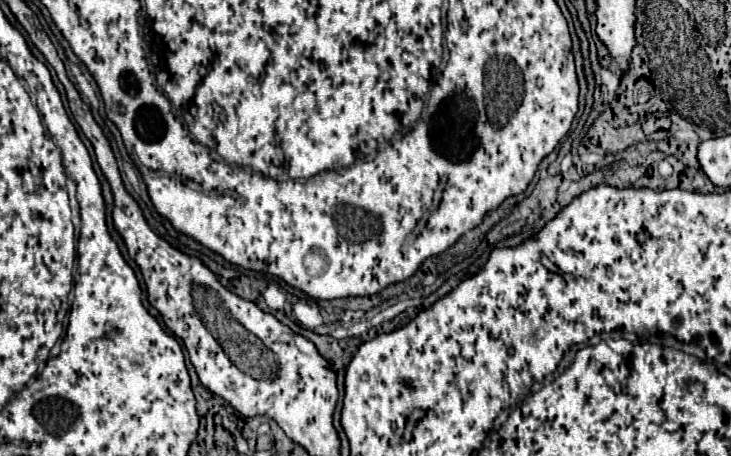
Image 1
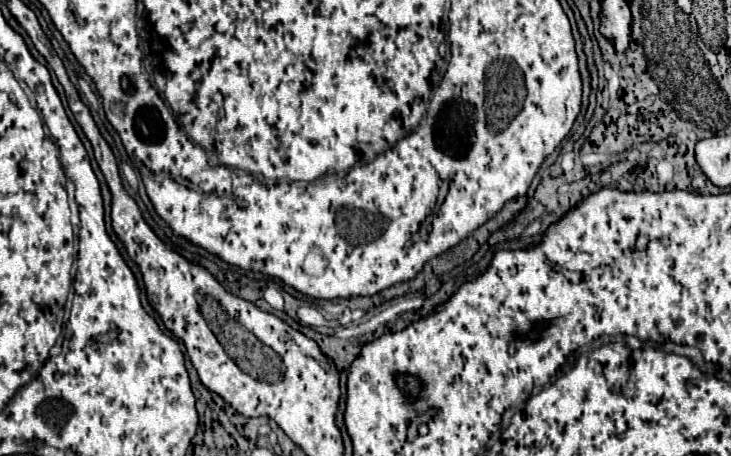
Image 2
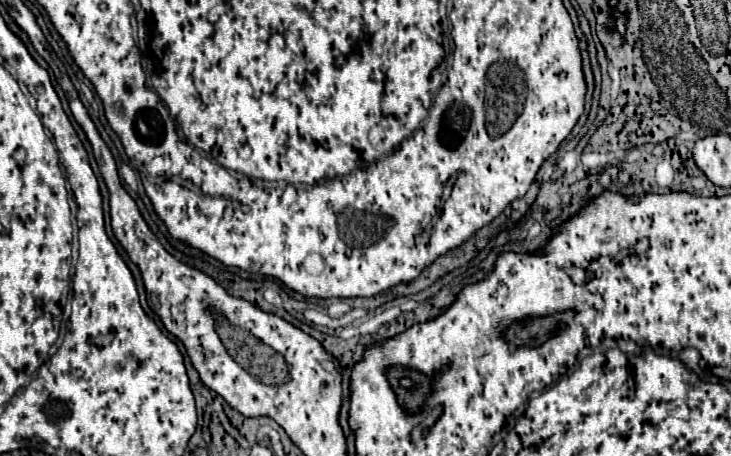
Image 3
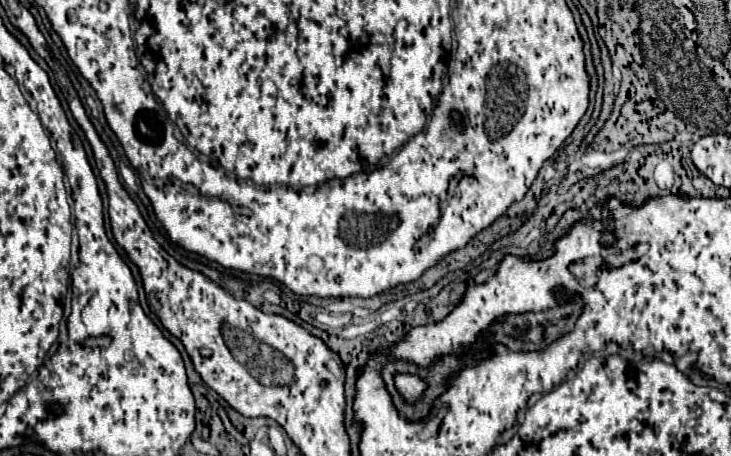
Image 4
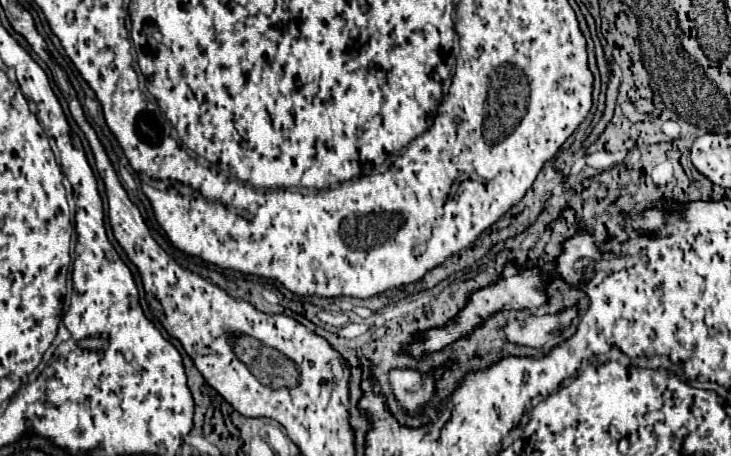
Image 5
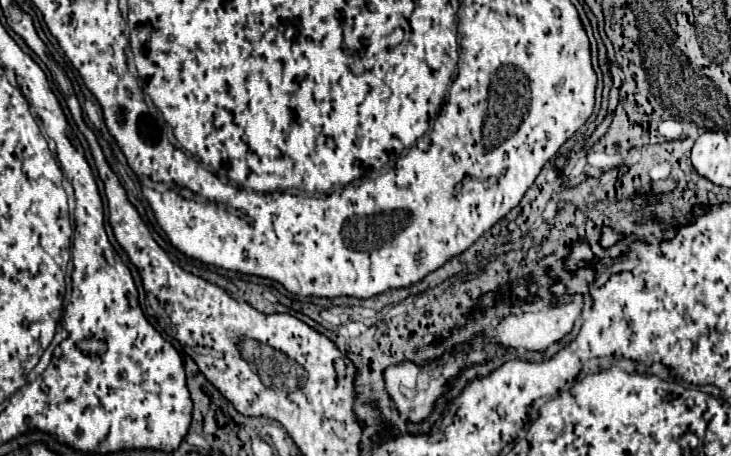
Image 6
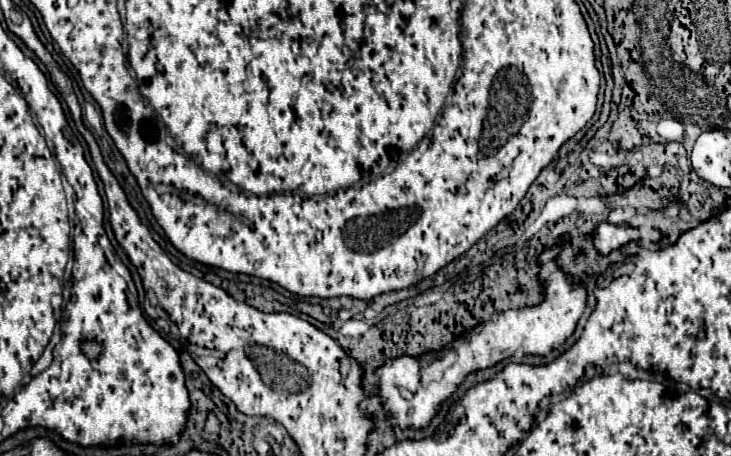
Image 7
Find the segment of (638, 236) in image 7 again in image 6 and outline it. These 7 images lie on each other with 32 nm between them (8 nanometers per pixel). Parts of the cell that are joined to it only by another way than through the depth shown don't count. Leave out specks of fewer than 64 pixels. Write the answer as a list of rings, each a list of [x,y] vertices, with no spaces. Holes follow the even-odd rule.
[[[602,226],[600,232],[602,232],[602,238],[600,238],[600,246],[602,246],[602,248],[610,248],[610,246],[614,246],[616,242],[620,242],[620,240],[626,238],[624,232],[616,232],[616,230],[610,228],[610,226]]]

